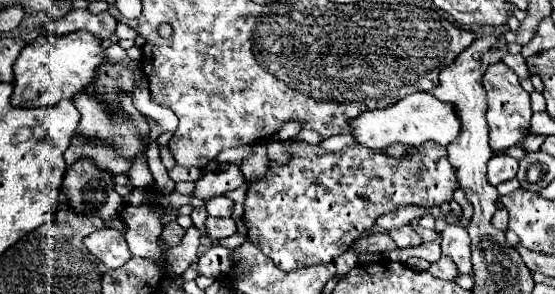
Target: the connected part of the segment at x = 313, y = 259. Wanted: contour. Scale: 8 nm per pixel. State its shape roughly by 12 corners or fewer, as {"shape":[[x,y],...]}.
{"shape":[[287,148],[249,184],[281,270],[333,262],[381,214],[457,188],[447,150]]}

